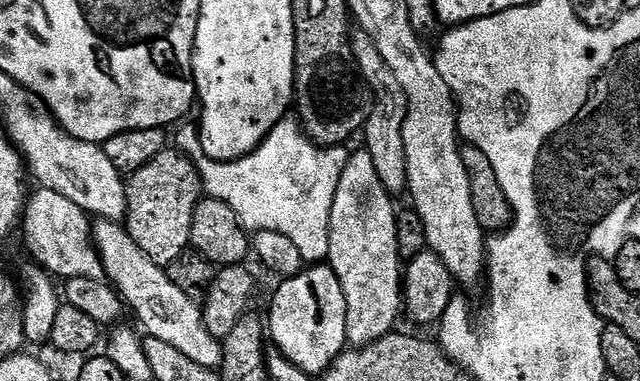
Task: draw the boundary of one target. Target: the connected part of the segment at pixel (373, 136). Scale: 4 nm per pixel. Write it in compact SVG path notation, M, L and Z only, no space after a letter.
M364 32L352 35L353 61L364 85L372 90L374 96L371 116L367 116L363 131L364 149L368 150L375 172L379 180L383 180L383 188L394 196L404 195L407 190L407 152L403 152L403 120L407 116L409 101L405 89L395 80L395 72L387 68L387 60L379 56L379 48L375 48L375 40Z

